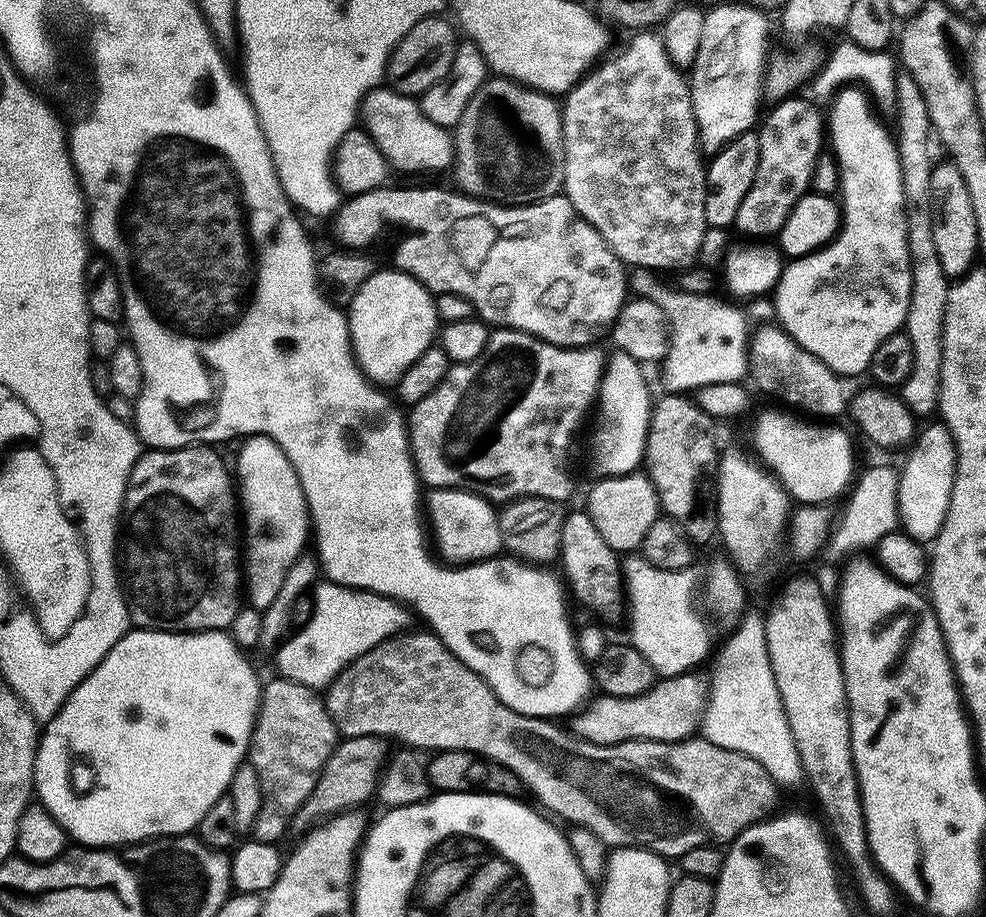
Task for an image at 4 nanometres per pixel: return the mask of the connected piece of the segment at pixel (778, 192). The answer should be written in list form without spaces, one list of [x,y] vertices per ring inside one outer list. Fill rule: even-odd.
[[[799,96],[789,97],[775,105],[774,112],[769,116],[764,128],[759,131],[759,145],[761,147],[761,161],[759,163],[758,175],[754,186],[751,187],[746,200],[742,202],[742,207],[738,212],[735,229],[740,233],[750,237],[775,239],[785,228],[786,222],[793,213],[794,208],[802,197],[806,196],[812,187],[812,180],[815,168],[824,148],[822,144],[826,142],[826,122],[823,115],[820,116],[813,101],[806,101],[798,98]]]

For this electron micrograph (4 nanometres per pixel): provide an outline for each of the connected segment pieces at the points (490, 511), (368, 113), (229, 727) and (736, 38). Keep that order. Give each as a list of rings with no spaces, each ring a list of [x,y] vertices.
[[[440,488],[429,496],[427,493],[426,516],[430,521],[430,532],[435,547],[436,544],[440,547],[439,559],[449,566],[467,566],[495,560],[505,551],[504,531],[497,505],[481,493],[480,496],[476,492],[463,492],[460,488]]]
[[[381,86],[370,93],[362,105],[362,124],[376,145],[386,154],[389,165],[400,172],[444,172],[456,163],[453,133],[426,118],[419,99],[402,96]]]
[[[132,630],[127,636],[122,638],[122,642],[118,642],[118,646],[114,646],[114,650],[108,655],[100,665],[95,668],[90,675],[76,688],[68,701],[64,703],[64,709],[54,717],[47,721],[45,730],[38,740],[36,750],[36,783],[34,785],[35,795],[38,797],[39,803],[43,804],[51,816],[63,826],[65,832],[77,845],[91,848],[93,850],[123,850],[129,846],[137,844],[146,844],[153,840],[162,840],[165,838],[184,838],[187,832],[195,833],[199,829],[201,822],[206,818],[206,814],[210,813],[215,804],[229,795],[229,789],[232,787],[235,775],[238,774],[241,767],[246,764],[252,751],[252,735],[256,732],[256,720],[260,716],[260,702],[262,699],[262,680],[256,677],[256,672],[252,669],[252,664],[247,660],[245,653],[236,645],[235,640],[227,631],[222,632],[153,632],[151,630]]]
[[[724,4],[707,13],[702,50],[698,50],[696,67],[690,72],[700,147],[708,154],[720,152],[730,142],[753,131],[760,116],[760,99],[763,101],[766,96],[769,17],[760,9],[744,4]]]

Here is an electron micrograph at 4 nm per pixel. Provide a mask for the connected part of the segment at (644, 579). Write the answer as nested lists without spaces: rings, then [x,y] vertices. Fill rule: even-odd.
[[[640,554],[629,555],[624,562],[624,569],[626,573],[626,592],[630,599],[630,608],[632,604],[632,637],[630,637],[633,647],[638,649],[644,657],[647,658],[650,663],[655,666],[657,675],[661,677],[672,679],[678,676],[689,675],[692,671],[695,671],[696,666],[700,665],[708,656],[712,648],[712,636],[710,634],[710,628],[704,617],[698,612],[698,606],[696,604],[696,598],[694,596],[694,588],[692,586],[692,574],[685,572],[674,572],[674,571],[662,571],[654,567],[647,559]]]

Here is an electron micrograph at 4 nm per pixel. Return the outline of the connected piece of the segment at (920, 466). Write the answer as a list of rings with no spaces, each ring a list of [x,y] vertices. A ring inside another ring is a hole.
[[[943,422],[935,423],[925,432],[923,429],[919,433],[914,447],[907,453],[908,461],[899,473],[901,485],[897,492],[903,531],[925,546],[931,545],[940,537],[940,531],[950,510],[952,491],[956,485],[956,443]],[[908,484],[920,485],[911,488]]]

